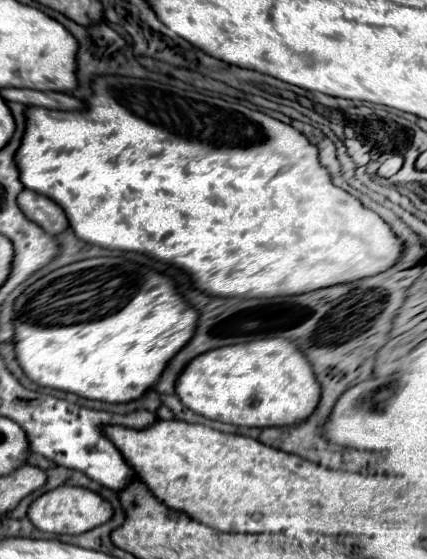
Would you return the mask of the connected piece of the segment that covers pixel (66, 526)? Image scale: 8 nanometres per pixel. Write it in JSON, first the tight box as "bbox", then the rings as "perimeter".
{"bbox":[27,486,113,534],"perimeter":[[[59,486],[53,488],[49,492],[45,492],[43,496],[39,496],[37,500],[31,502],[29,510],[27,510],[27,518],[31,520],[31,524],[43,532],[53,532],[55,534],[81,534],[87,532],[91,528],[97,528],[101,524],[105,524],[113,514],[113,508],[107,500],[103,500],[99,494],[85,490],[83,486]]]}

